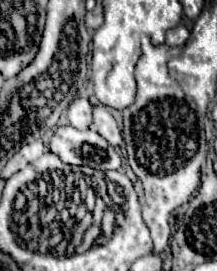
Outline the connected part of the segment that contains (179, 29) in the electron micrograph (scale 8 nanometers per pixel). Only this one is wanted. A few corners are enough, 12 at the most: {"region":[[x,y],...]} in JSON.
{"region":[[185,25],[167,33],[169,47],[181,47],[189,39]]}

